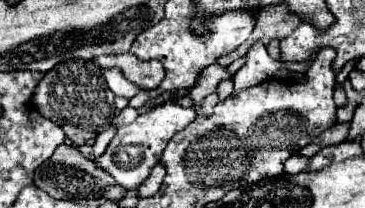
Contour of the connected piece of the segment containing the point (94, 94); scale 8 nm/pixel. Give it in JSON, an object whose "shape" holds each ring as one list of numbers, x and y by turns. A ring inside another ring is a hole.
{"shape":[[92,61,56,65,56,69,48,71,34,89,32,103,36,105,36,111,56,123,74,145,84,145,86,141,96,139,110,127,116,115,114,93,108,89,100,67]]}

